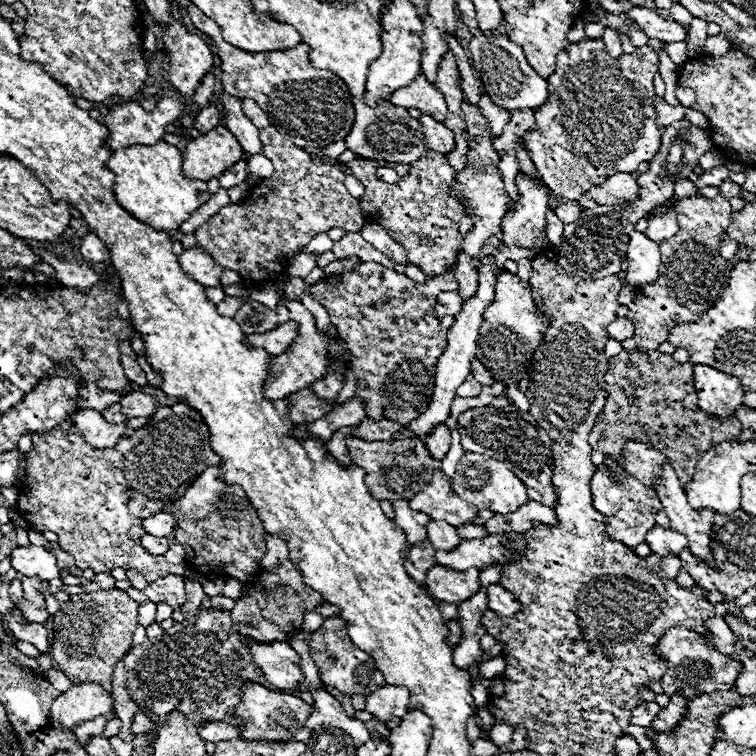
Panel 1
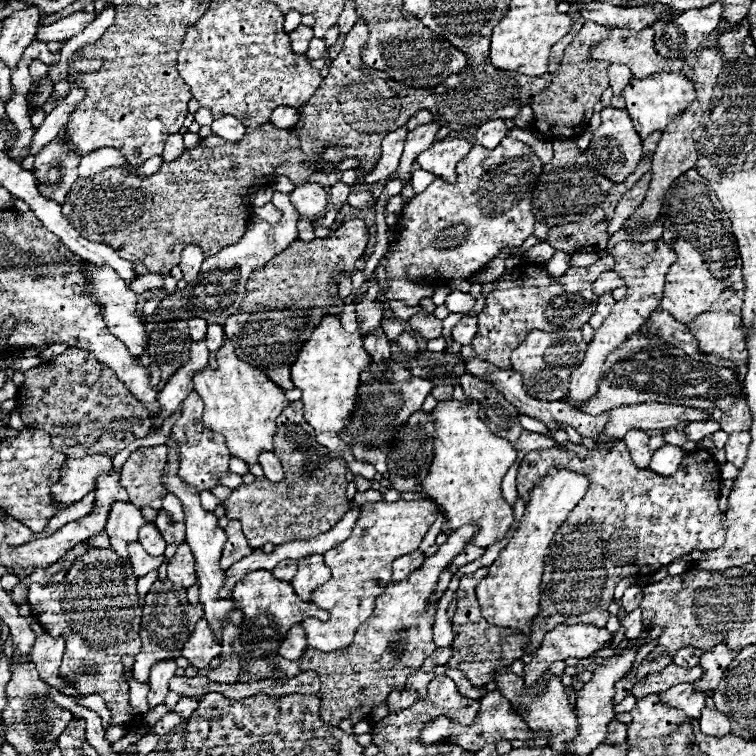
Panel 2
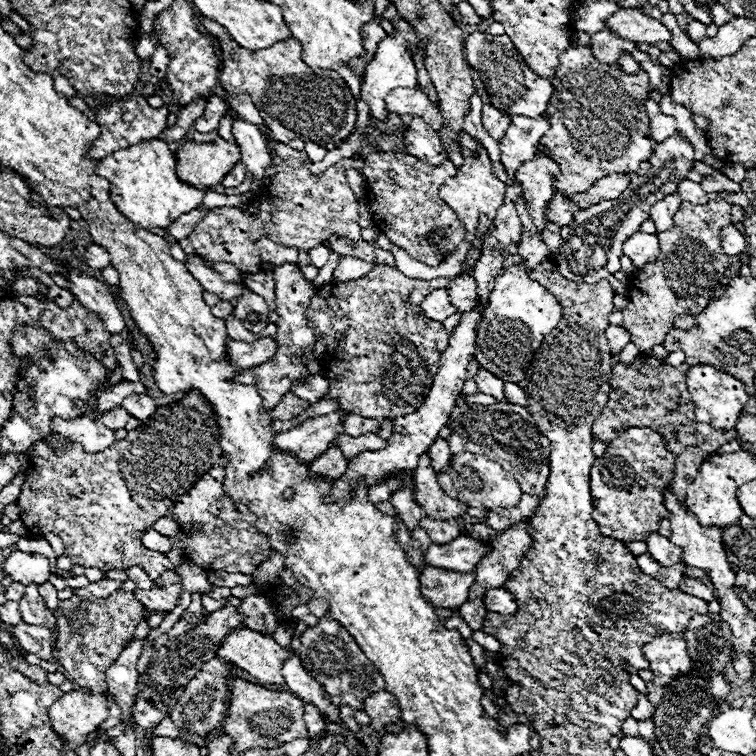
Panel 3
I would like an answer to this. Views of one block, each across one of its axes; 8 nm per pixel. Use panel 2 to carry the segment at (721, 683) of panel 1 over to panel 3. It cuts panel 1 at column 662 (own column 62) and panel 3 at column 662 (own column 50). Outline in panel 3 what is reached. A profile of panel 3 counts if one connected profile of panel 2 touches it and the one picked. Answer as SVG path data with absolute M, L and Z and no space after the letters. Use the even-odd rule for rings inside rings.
M682 634L654 638L652 642L644 644L644 654L650 662L654 682L660 686L668 686L668 682L674 682L678 676L690 674L694 670L694 660L688 654L688 644Z

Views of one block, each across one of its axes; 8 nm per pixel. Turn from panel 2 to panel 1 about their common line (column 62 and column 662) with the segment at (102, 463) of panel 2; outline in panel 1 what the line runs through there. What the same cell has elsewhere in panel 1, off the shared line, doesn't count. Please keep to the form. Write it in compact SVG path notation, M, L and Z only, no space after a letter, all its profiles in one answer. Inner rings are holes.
M670 464L662 466L660 478L654 482L654 492L662 502L664 512L670 518L670 526L682 532L688 538L688 548L692 554L708 560L710 558L710 528L712 528L712 512L710 510L694 510L686 502L686 492L682 482L678 480L674 468Z

